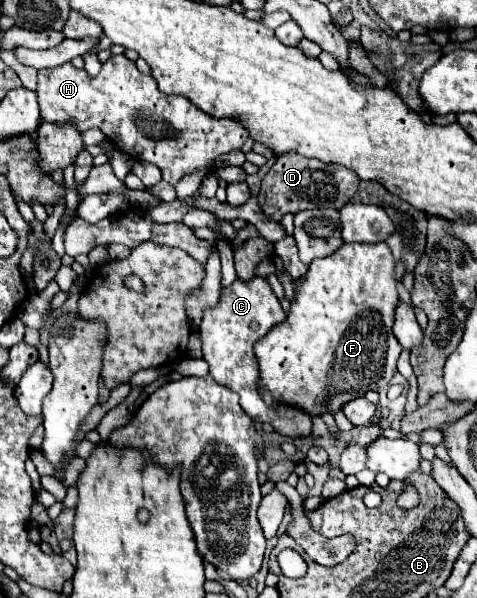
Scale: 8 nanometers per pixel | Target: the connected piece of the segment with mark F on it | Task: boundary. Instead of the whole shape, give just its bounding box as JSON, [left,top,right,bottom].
[253,243,401,417]

